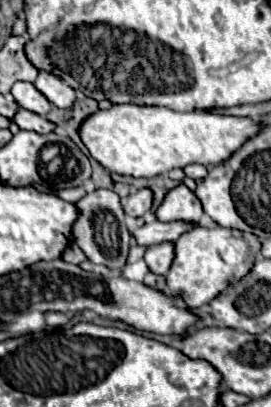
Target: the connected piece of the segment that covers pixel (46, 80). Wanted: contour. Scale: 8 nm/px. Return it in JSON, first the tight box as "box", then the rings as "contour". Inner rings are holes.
{"box":[34,71,76,109],"contour":[[[42,71],[38,73],[38,79],[34,81],[34,87],[56,107],[60,109],[68,109],[74,105],[74,99],[76,99],[76,93],[72,87],[60,83],[60,79],[56,79],[52,73],[48,71]]]}

